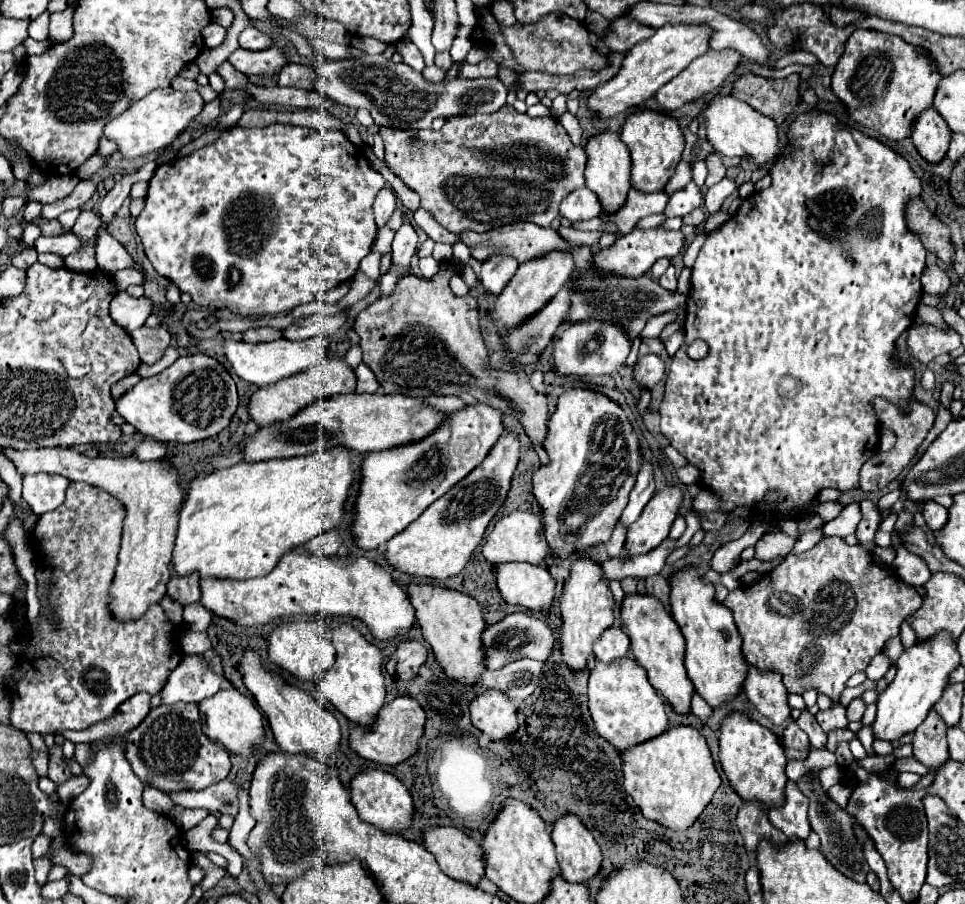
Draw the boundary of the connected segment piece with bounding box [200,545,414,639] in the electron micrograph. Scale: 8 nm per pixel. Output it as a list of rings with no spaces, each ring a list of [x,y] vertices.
[[[304,545],[290,549],[278,561],[276,569],[256,579],[216,579],[200,581],[202,603],[212,613],[236,621],[238,625],[260,625],[282,615],[320,615],[320,617],[356,617],[362,619],[376,639],[404,635],[414,623],[414,607],[400,585],[394,583],[378,563],[368,557],[340,559],[318,557]]]

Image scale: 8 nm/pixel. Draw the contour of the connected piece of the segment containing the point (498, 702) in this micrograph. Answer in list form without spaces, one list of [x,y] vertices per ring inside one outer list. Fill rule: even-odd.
[[[486,689],[484,695],[476,697],[470,703],[470,715],[472,725],[494,741],[504,739],[518,729],[516,707],[510,703],[508,695],[498,689]]]

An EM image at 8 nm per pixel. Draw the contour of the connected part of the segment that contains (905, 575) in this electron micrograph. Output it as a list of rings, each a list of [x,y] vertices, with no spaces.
[[[900,543],[896,545],[896,559],[894,559],[892,567],[904,583],[914,585],[914,587],[924,587],[932,577],[932,573],[924,565],[924,561],[920,557],[916,557],[914,553],[906,553],[906,549]]]

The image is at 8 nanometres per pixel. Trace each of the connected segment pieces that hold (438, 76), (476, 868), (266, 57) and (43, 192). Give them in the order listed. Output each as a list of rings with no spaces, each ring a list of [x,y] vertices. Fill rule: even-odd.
[[[432,65],[432,67],[426,67],[424,71],[422,71],[422,77],[428,81],[428,83],[432,83],[432,85],[436,85],[436,83],[440,83],[440,81],[444,81],[444,77],[446,77],[446,73],[440,69],[440,67],[436,67],[436,65]]]
[[[428,827],[422,831],[426,849],[436,857],[440,869],[456,879],[476,885],[484,875],[482,849],[458,827]]]
[[[236,49],[230,59],[232,67],[244,75],[270,75],[282,69],[288,61],[280,49],[264,49],[264,51],[244,51]]]
[[[54,175],[40,187],[28,193],[28,199],[62,199],[72,193],[80,179],[76,175]]]

